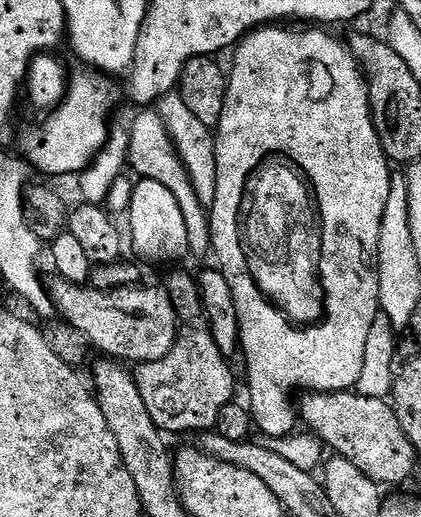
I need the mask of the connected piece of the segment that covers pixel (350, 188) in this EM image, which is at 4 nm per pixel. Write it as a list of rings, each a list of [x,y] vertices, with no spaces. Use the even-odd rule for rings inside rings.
[[[262,26],[249,33],[240,44],[236,45],[233,56],[233,69],[228,69],[227,75],[229,85],[227,86],[227,102],[223,106],[221,121],[215,129],[215,162],[217,163],[218,186],[215,189],[215,198],[209,217],[209,232],[213,235],[211,245],[212,255],[217,255],[216,267],[220,269],[227,285],[231,288],[231,295],[235,300],[235,311],[239,318],[239,330],[241,331],[240,351],[245,352],[245,368],[249,371],[249,400],[247,407],[252,413],[252,423],[256,431],[261,431],[265,438],[280,438],[290,435],[294,431],[293,424],[285,420],[285,392],[292,388],[305,388],[306,393],[310,392],[348,392],[356,389],[359,374],[363,374],[363,366],[371,352],[371,337],[373,334],[373,323],[379,315],[379,284],[377,282],[377,251],[379,250],[379,230],[383,226],[383,209],[387,206],[387,194],[391,190],[393,176],[391,162],[385,157],[383,146],[379,142],[379,134],[373,125],[373,115],[369,109],[369,91],[365,85],[365,77],[361,71],[361,65],[354,58],[349,50],[348,43],[344,39],[336,40],[332,31],[321,26],[305,26],[302,32],[292,32],[289,26]],[[269,148],[281,148],[281,152],[293,152],[305,168],[309,168],[309,176],[317,180],[317,188],[321,188],[321,208],[325,208],[325,288],[329,288],[329,320],[325,320],[325,328],[313,328],[313,332],[293,332],[261,296],[257,296],[257,288],[249,284],[249,276],[245,276],[245,264],[241,264],[241,252],[237,252],[237,200],[241,200],[241,180],[245,180],[245,172],[249,172],[249,164],[261,156],[261,152],[269,152]]]

